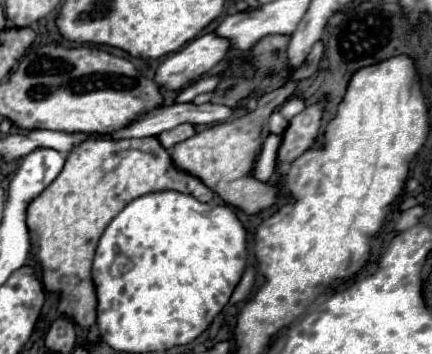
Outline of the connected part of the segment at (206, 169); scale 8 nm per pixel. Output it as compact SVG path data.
M316 42L314 48L308 54L306 64L300 70L296 70L294 74L290 74L290 80L282 88L262 96L258 100L258 108L254 112L248 112L246 116L236 118L232 122L224 122L224 124L206 128L206 130L198 132L196 136L176 144L170 150L170 158L172 158L174 166L182 172L188 172L188 174L196 176L208 188L212 188L226 204L230 204L234 208L240 208L246 214L258 214L260 210L270 208L278 198L276 188L272 186L272 192L268 192L268 184L262 184L262 182L254 180L254 176L252 176L254 160L258 158L258 154L262 150L262 140L264 140L264 130L262 128L266 126L266 122L268 122L270 114L276 110L276 106L286 102L286 98L294 90L296 82L304 80L304 78L310 78L320 68L322 56L324 56L324 44Z

